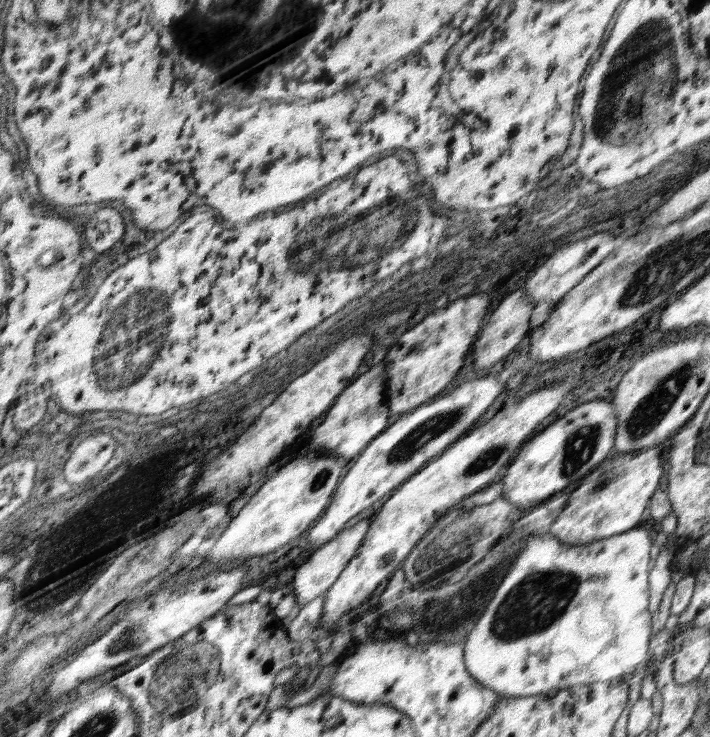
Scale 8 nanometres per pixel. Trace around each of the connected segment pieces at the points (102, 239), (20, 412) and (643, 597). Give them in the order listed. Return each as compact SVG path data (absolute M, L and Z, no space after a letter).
M104 208L92 216L86 232L92 248L98 252L106 252L124 238L126 222L118 208Z
M32 384L28 388L28 394L22 396L22 402L16 408L16 428L18 430L32 430L36 424L40 424L46 416L50 402L50 392L42 386Z
M644 528L628 530L626 533L617 534L614 537L606 538L597 542L588 543L582 546L567 547L562 544L562 540L556 539L549 532L546 534L537 534L537 536L529 536L524 543L522 549L518 551L516 562L506 570L504 580L499 584L494 593L493 600L490 601L488 608L484 610L484 614L478 618L473 630L466 638L463 639L465 646L465 661L469 667L469 673L473 675L479 683L485 687L500 694L509 697L529 697L540 693L548 693L550 690L569 689L578 685L589 685L590 683L604 682L610 678L618 679L618 676L624 676L624 681L628 681L632 677L632 672L644 662L646 652L648 652L648 644L650 644L650 618L652 614L649 609L649 581L648 572L651 572L650 566L650 544L652 538Z

